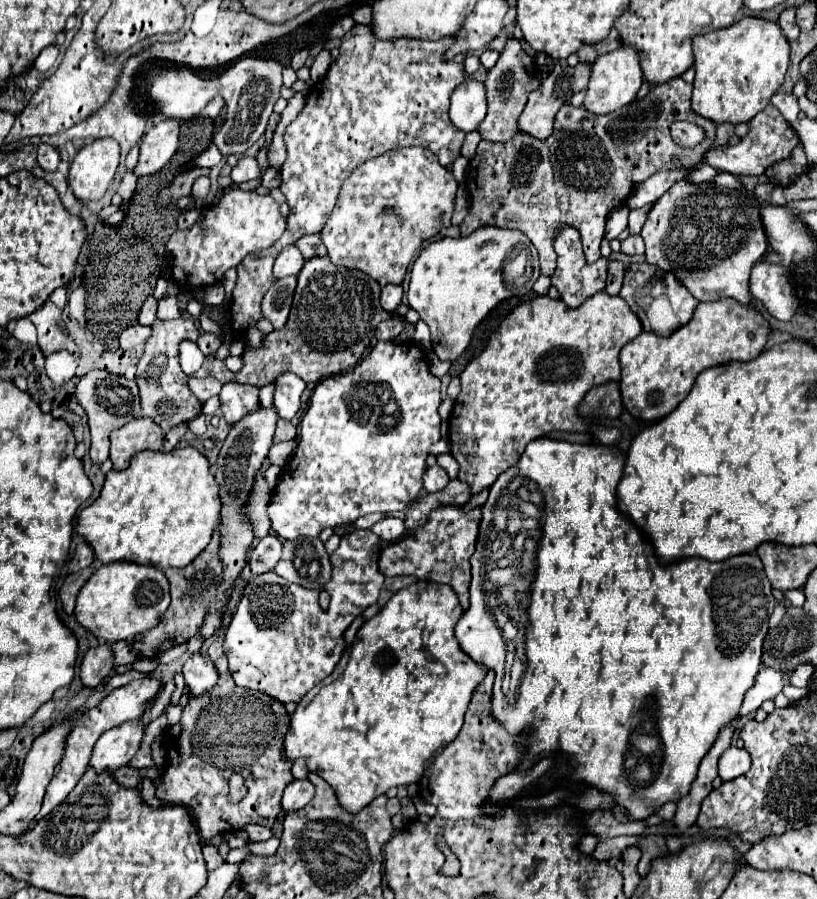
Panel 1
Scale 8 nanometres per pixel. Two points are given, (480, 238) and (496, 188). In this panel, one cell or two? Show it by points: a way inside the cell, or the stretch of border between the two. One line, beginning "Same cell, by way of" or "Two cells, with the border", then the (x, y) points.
Two cells, with the border (460, 236), (468, 237), (475, 229), (484, 226), (516, 229), (525, 233), (536, 248)

